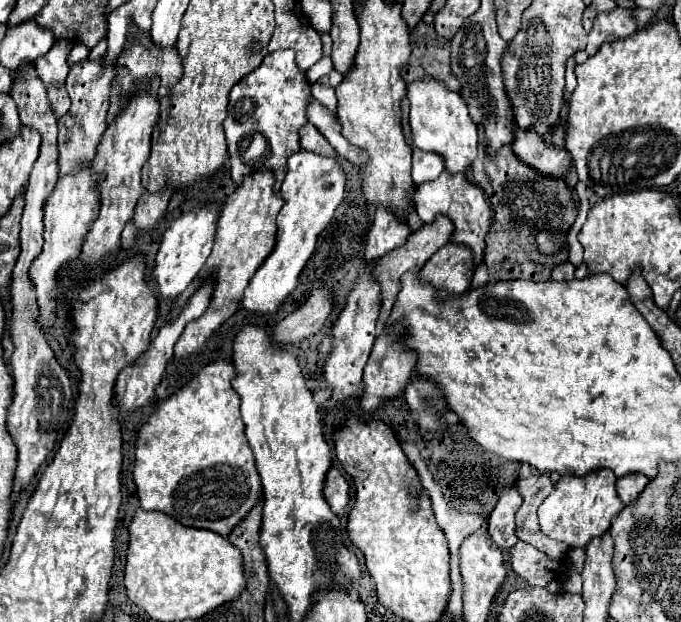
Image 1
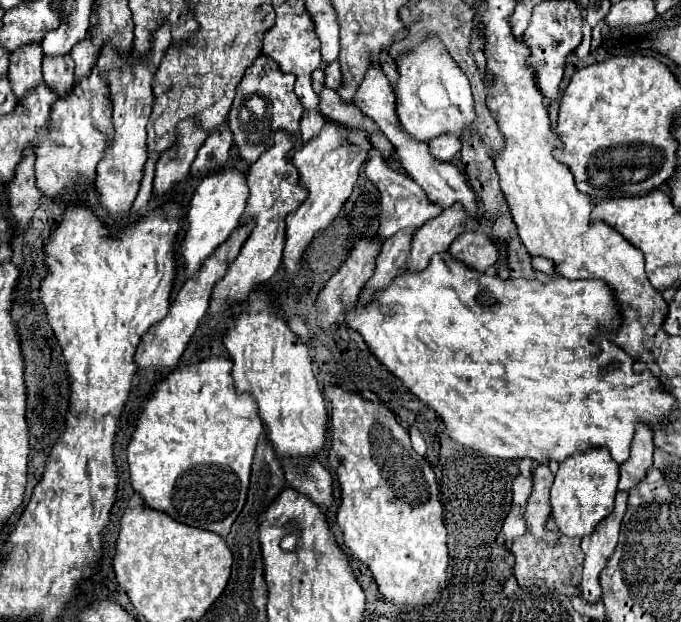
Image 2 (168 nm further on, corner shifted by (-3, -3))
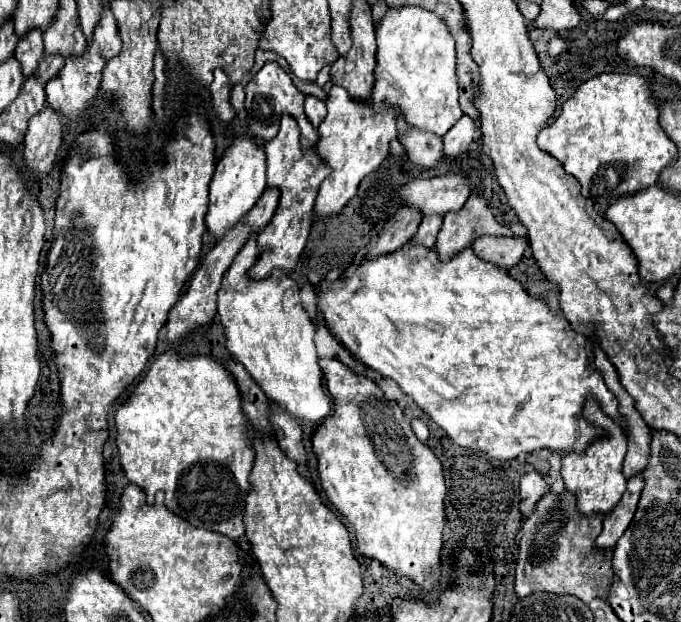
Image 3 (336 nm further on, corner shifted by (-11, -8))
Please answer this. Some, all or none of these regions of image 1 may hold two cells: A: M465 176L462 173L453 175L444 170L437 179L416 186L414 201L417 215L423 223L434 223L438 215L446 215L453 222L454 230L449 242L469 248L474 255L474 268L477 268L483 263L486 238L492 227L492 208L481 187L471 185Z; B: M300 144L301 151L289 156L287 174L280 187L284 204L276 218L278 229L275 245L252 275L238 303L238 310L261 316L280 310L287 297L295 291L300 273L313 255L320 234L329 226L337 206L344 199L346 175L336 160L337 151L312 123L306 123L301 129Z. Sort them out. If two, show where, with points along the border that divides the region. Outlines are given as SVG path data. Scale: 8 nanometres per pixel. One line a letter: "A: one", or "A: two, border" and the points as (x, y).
A: one
B: two, border (302, 149), (319, 154), (335, 159)

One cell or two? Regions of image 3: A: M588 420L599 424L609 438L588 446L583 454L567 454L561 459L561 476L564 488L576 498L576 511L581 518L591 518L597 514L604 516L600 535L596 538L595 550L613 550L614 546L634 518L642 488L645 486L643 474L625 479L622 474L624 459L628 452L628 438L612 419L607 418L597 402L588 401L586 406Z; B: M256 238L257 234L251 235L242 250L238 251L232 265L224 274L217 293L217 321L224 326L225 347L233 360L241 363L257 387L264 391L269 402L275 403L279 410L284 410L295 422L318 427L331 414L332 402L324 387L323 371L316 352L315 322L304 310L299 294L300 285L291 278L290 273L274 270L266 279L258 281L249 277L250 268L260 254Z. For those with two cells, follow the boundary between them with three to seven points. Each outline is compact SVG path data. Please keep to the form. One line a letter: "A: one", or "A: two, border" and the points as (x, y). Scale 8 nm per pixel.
A: two, border (627, 480), (621, 497), (604, 516)
B: one

